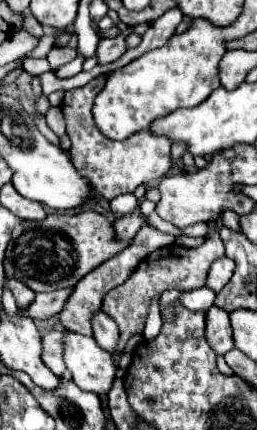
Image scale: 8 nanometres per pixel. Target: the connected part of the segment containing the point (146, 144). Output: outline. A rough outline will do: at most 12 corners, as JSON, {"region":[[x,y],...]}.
{"region":[[100,75],[60,109],[78,173],[110,201],[164,177],[172,143],[148,129],[108,141],[92,125]]}

